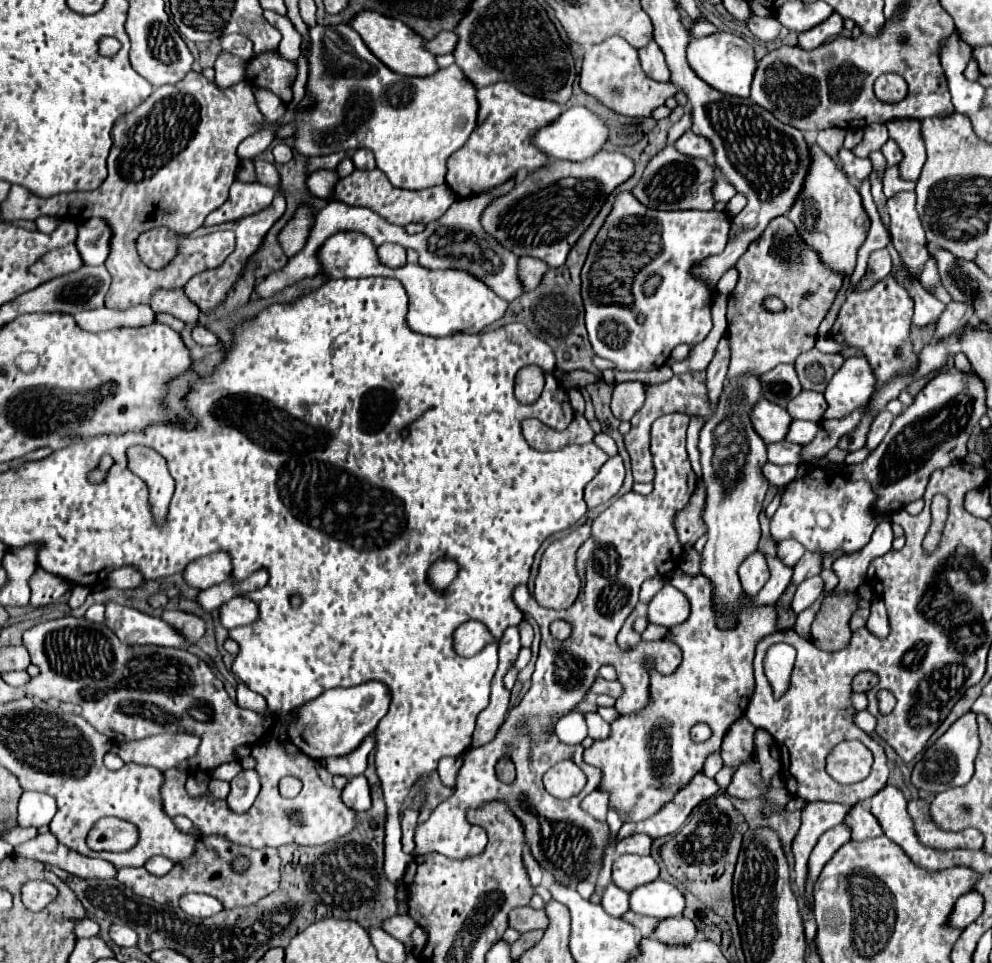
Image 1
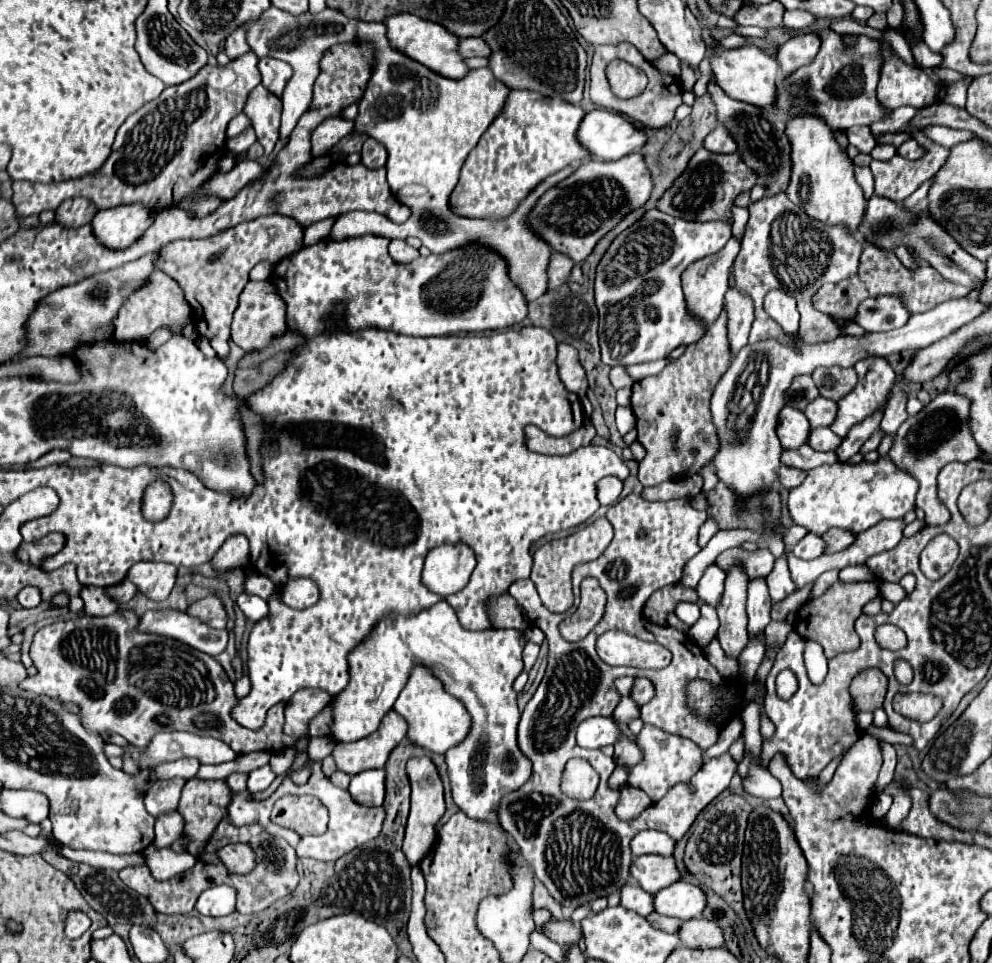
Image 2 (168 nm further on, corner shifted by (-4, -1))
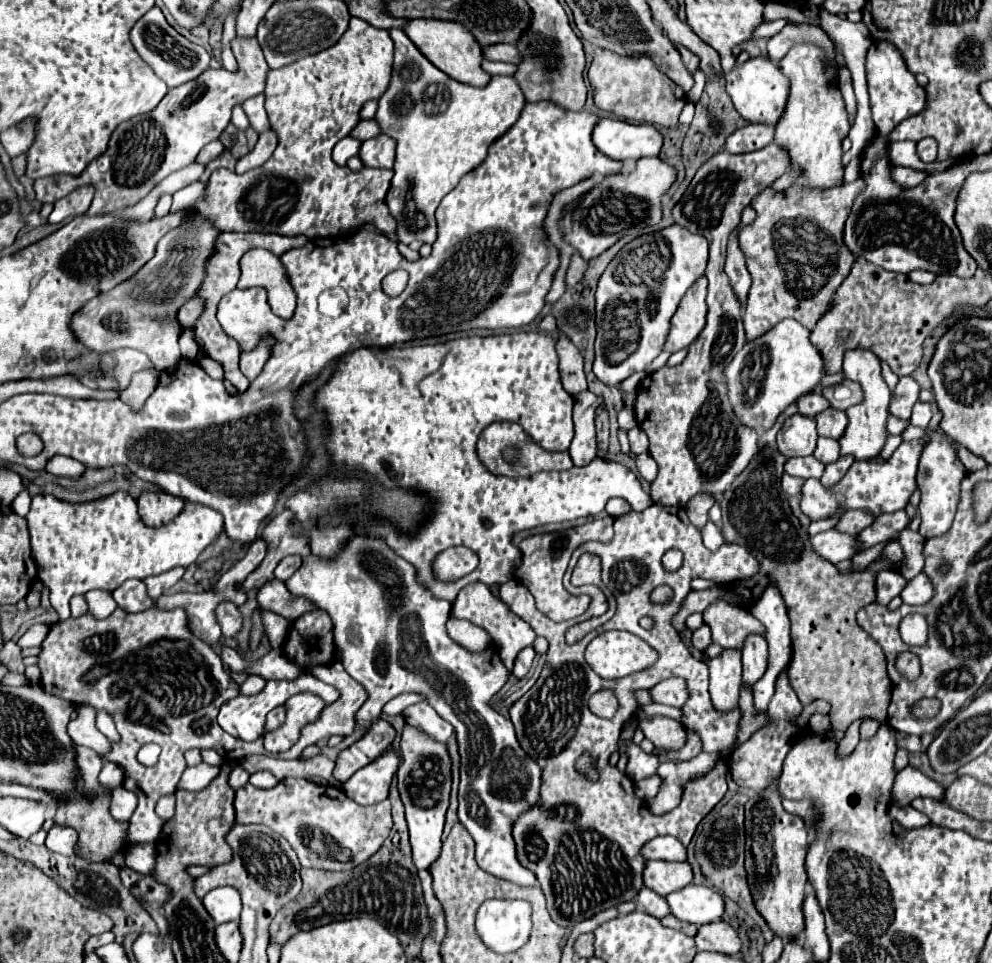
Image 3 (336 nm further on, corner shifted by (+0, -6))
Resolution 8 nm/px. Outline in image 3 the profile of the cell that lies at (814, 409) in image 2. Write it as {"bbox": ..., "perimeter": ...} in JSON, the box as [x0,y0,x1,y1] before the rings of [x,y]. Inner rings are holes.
{"bbox":[815,408,849,440],"perimeter":[[[829,408],[829,412],[823,412],[821,416],[815,416],[815,422],[817,422],[819,436],[839,440],[845,434],[845,428],[849,424],[849,418],[847,418],[845,412],[835,410],[835,408]]]}

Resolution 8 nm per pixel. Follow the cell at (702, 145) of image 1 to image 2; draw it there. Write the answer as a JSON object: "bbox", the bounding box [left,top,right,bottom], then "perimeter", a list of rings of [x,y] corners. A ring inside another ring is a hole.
{"bbox":[703,127,737,153],"perimeter":[[[717,127],[715,131],[711,131],[711,133],[703,139],[703,147],[705,147],[707,151],[713,151],[713,153],[735,153],[735,151],[737,151],[731,135],[725,133],[723,127]]]}

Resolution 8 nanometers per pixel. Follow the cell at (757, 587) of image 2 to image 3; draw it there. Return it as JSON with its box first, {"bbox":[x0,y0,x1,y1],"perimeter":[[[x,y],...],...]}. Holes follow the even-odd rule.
{"bbox":[741,634,767,688],"perimeter":[[[751,634],[745,640],[743,648],[743,678],[741,686],[753,688],[753,684],[765,674],[767,670],[767,644],[765,638],[759,634]]]}

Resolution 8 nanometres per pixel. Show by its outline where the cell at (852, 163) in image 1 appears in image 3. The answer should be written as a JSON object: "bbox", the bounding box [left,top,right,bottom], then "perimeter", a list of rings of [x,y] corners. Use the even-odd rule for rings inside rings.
{"bbox":[739,180,865,340],"perimeter":[[[855,180],[851,184],[833,190],[801,190],[801,186],[791,186],[783,192],[775,192],[771,186],[767,186],[761,194],[753,198],[751,206],[757,212],[757,220],[749,226],[743,226],[739,232],[741,236],[739,242],[741,250],[745,252],[747,270],[753,278],[743,312],[747,340],[761,336],[775,322],[781,322],[783,318],[795,318],[801,324],[805,324],[805,328],[813,330],[817,320],[827,312],[831,296],[847,278],[855,262],[855,256],[849,252],[849,248],[845,248],[841,240],[841,228],[845,224],[845,216],[849,214],[853,198],[861,188],[865,188],[863,180]]]}

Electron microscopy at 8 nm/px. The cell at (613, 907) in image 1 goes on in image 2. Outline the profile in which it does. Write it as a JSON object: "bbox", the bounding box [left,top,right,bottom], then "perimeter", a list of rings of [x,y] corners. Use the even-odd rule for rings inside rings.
{"bbox":[621,883,653,915],"perimeter":[[[627,883],[621,889],[621,907],[625,907],[627,911],[635,911],[639,915],[649,915],[653,911],[653,895],[649,895],[647,891],[641,891],[641,887],[637,887],[635,883]]]}

